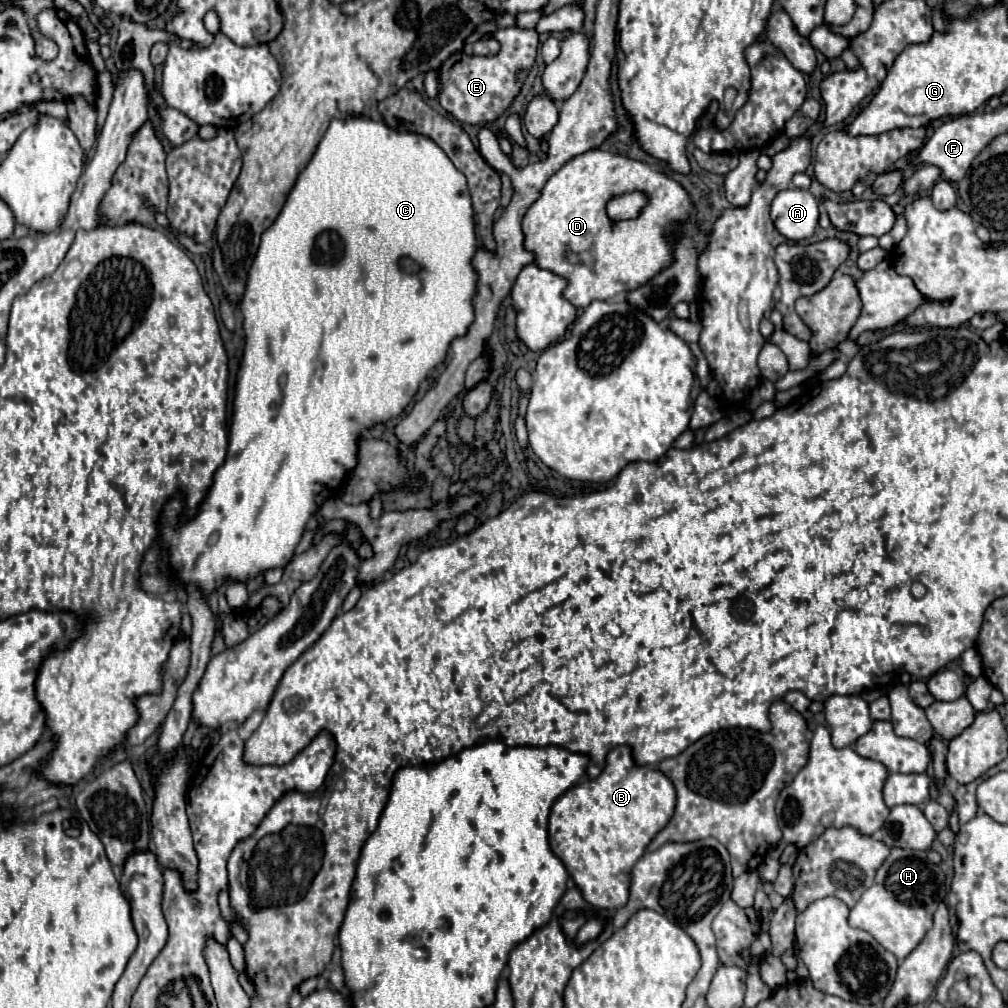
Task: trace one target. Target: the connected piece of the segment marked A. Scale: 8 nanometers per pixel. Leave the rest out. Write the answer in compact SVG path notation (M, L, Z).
M788 187L774 197L770 217L776 229L790 241L802 241L814 235L818 225L818 201L806 189Z

